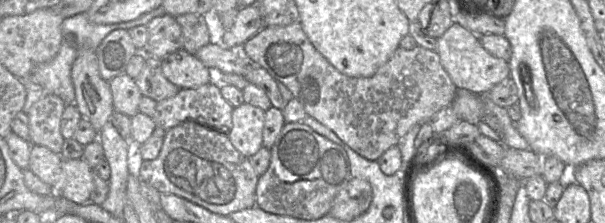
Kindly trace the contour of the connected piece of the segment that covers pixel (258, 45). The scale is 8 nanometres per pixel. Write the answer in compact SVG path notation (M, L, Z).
M299 21L289 25L265 26L240 48L252 61L282 82L305 108L307 115L332 130L360 156L378 160L390 147L398 144L413 126L428 122L439 110L452 104L457 87L441 65L436 51L417 46L412 50L398 47L390 59L371 77L349 77L340 73L313 46Z

